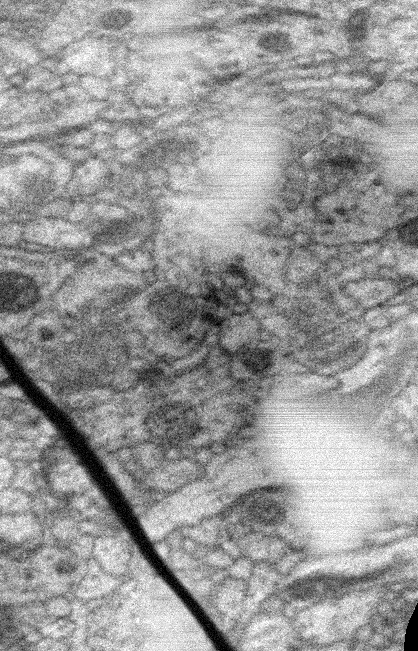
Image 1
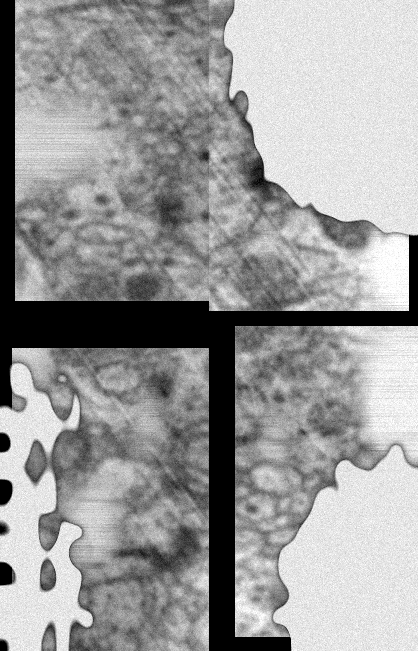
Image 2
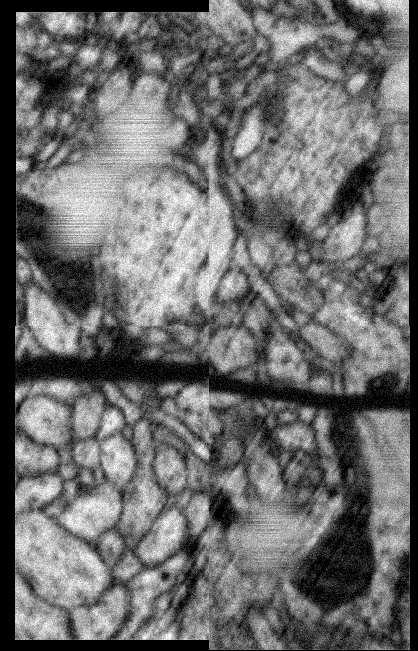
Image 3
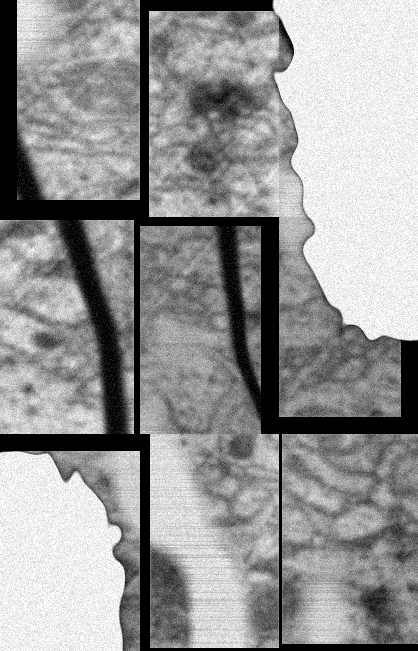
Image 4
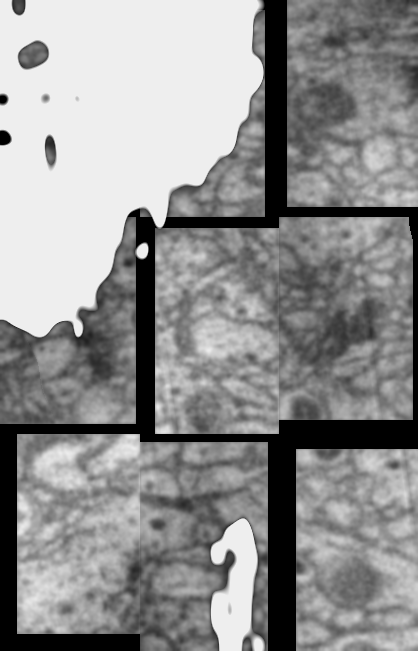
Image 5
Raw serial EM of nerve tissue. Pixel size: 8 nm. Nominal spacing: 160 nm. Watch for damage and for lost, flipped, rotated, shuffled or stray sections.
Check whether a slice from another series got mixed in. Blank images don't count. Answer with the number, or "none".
3

